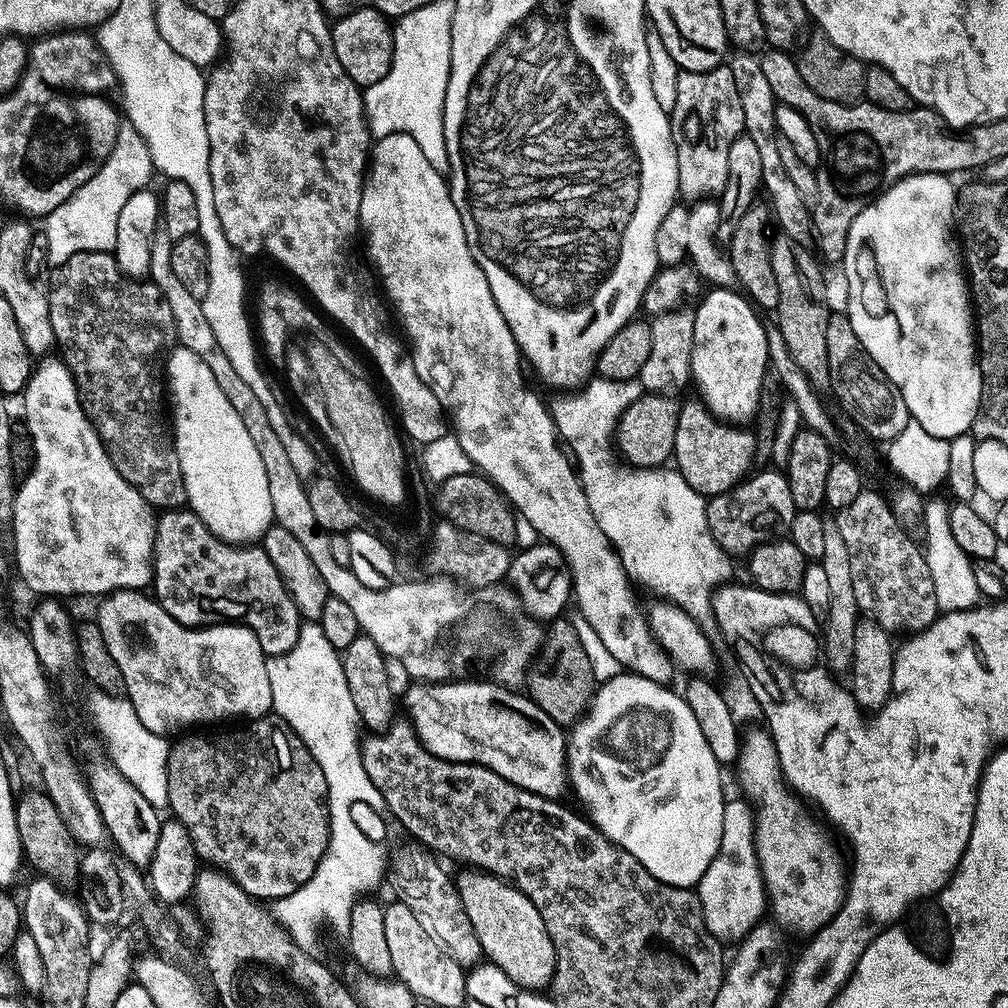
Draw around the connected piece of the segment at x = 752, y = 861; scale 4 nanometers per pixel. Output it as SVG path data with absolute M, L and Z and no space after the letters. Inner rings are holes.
M729 799L725 803L722 842L706 874L696 885L696 893L703 908L703 920L708 932L723 944L734 944L742 940L749 928L760 922L762 912L765 913L766 893L755 846L755 815L746 800Z

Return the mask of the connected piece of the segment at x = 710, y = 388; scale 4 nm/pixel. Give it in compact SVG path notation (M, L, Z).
M732 288L711 289L712 293L694 308L694 350L692 375L700 387L699 399L713 416L740 426L760 408L764 371L770 368L768 336L760 325L757 309L739 291Z

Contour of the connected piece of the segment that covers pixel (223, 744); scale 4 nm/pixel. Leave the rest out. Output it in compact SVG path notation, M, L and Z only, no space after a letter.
M267 714L256 719L249 719L237 732L224 732L215 740L212 736L188 736L184 734L177 744L173 743L168 750L168 808L171 815L176 818L188 816L200 816L200 824L204 828L212 828L212 836L216 839L216 844L220 848L204 848L201 847L198 852L201 861L209 860L209 865L215 866L219 871L229 875L236 881L244 893L255 898L260 902L269 902L268 900L283 901L285 896L294 894L294 890L298 890L306 882L310 882L310 878L314 874L314 870L318 870L318 862L322 862L322 858L328 849L328 835L330 834L330 826L328 825L328 787L326 786L326 774L322 774L322 766L318 766L318 762L314 762L314 758L310 754L310 750L302 742L302 738L298 738L298 734L275 714Z

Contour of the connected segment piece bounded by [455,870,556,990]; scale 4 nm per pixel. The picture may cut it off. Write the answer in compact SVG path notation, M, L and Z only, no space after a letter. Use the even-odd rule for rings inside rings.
M464 870L461 876L455 877L455 881L466 918L470 918L474 934L478 934L481 953L502 969L518 987L547 989L556 973L556 955L554 942L550 942L550 934L546 934L542 914L538 914L534 902L530 902L526 894L512 887L508 881L479 870Z

